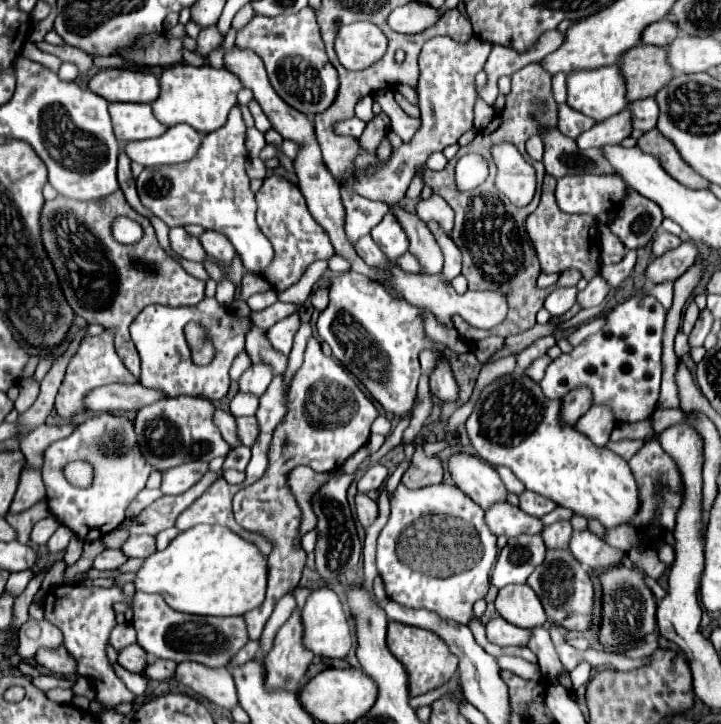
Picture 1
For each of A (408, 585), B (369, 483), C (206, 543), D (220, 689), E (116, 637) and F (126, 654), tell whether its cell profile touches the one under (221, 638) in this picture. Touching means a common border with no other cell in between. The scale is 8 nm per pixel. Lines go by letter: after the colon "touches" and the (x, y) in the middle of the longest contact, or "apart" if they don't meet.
A: apart
B: apart
C: touches (186, 612)
D: touches (203, 664)
E: touches (135, 632)
F: touches (143, 649)

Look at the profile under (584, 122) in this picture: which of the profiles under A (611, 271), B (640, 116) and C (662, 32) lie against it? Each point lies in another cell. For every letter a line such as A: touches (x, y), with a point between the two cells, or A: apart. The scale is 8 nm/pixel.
A: apart
B: apart
C: apart

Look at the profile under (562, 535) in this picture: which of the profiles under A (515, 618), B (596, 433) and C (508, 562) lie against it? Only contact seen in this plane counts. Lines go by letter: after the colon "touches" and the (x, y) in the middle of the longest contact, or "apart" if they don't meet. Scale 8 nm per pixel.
A: apart
B: apart
C: touches (543, 540)

